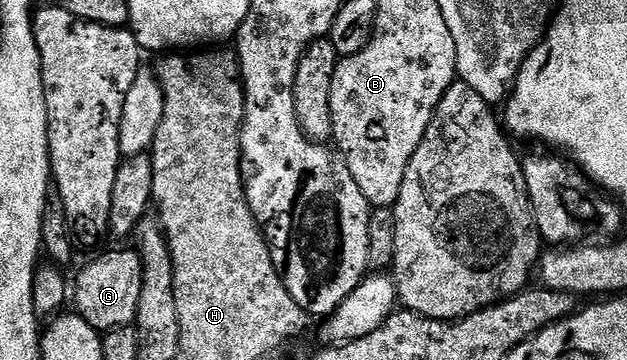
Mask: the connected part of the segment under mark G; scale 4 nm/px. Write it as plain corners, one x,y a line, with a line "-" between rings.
135,249
112,250
109,254
100,254
89,266
84,266
74,278
74,302
76,298
75,313
80,314
96,330
107,332
117,330
123,326
132,326
138,312
138,296
142,296
142,260

